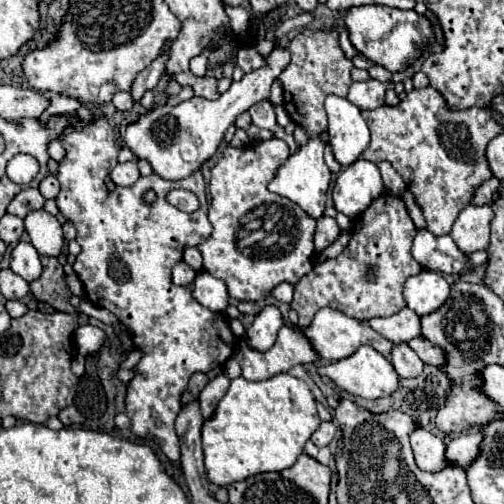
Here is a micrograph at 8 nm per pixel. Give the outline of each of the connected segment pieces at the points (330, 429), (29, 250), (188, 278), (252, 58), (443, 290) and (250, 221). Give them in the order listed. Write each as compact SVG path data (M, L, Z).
M322 421L320 427L312 433L310 441L312 441L316 447L324 447L324 445L328 445L328 443L334 439L334 431L336 431L336 427L334 427L332 421Z
M20 241L14 249L12 249L12 257L10 257L10 269L14 273L18 273L22 279L36 281L42 273L42 265L40 265L40 255L34 249L32 243Z
M180 261L172 267L172 283L176 283L176 285L190 285L194 281L194 277L196 277L196 271L190 265L186 265L184 261Z
M242 47L242 49L238 51L236 63L238 63L246 73L250 73L250 71L254 71L254 69L264 67L264 65L266 65L266 59L264 59L254 47Z
M422 271L410 277L404 285L404 297L410 309L414 309L422 317L436 311L450 293L448 281L434 271Z
M268 139L250 143L244 149L226 147L222 153L222 159L212 169L210 179L210 209L208 217L214 227L212 235L200 243L196 249L202 253L204 259L204 271L208 271L212 277L222 279L228 287L228 295L238 301L262 301L270 291L288 281L298 283L310 269L314 259L314 227L316 221L304 213L298 205L294 205L290 199L270 193L268 183L274 179L276 169L288 159L288 145L282 139Z

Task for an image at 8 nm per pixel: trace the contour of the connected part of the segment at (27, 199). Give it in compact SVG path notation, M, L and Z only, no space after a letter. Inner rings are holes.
M24 189L20 191L8 205L8 213L16 217L26 217L34 209L42 209L44 197L40 195L38 189Z

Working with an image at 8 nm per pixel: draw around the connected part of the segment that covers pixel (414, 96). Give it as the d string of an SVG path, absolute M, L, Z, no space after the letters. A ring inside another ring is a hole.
M424 87L424 89L414 89L408 93L404 101L398 105L382 105L376 109L364 109L362 117L366 119L372 141L368 149L362 153L364 159L382 163L388 161L398 175L402 175L408 191L414 195L418 207L424 213L426 219L426 229L434 235L446 235L452 229L452 223L456 221L458 213L470 203L474 189L492 177L488 161L484 157L484 149L490 139L494 139L498 133L502 133L502 127L492 119L490 109L478 107L478 109L462 109L462 111L452 111L446 109L444 97L434 89L434 87Z

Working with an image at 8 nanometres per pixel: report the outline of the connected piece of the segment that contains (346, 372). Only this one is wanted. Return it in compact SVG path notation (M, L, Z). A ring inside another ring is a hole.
M360 345L358 351L352 353L350 357L344 357L344 359L330 363L330 365L322 365L317 370L320 376L325 375L330 381L334 381L340 389L348 391L350 395L364 397L364 399L388 397L398 387L398 375L394 373L394 367L390 365L390 361L382 353L372 349L370 345Z

